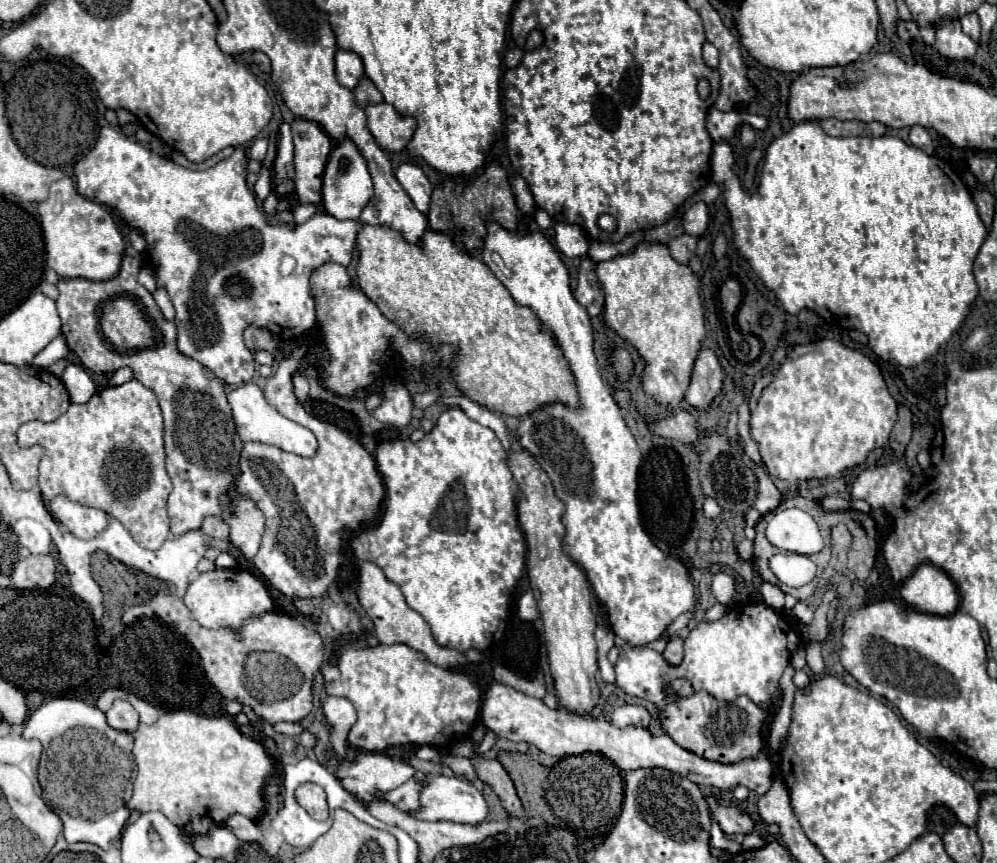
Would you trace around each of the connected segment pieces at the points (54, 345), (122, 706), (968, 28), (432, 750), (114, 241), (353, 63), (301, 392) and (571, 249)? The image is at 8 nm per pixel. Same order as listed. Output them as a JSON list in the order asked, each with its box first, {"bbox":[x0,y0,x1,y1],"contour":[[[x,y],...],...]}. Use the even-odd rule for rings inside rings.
[{"bbox":[33,335,69,369],"contour":[[[59,335],[59,337],[55,337],[55,339],[33,359],[33,365],[35,365],[35,367],[41,367],[41,369],[47,369],[49,365],[61,361],[61,359],[67,355],[67,351],[69,351],[69,347],[67,347],[67,343],[65,343],[65,337]]]},{"bbox":[107,701,139,731],"contour":[[[115,701],[107,711],[107,723],[119,731],[135,731],[139,727],[139,715],[127,701]]]},{"bbox":[959,13,981,41],"contour":[[[967,13],[967,15],[963,15],[959,21],[961,21],[961,25],[963,25],[963,31],[965,31],[967,35],[971,35],[973,41],[979,41],[981,27],[979,27],[979,21],[977,21],[977,13]]]},{"bbox":[416,745,441,763],"contour":[[[428,745],[420,746],[416,752],[416,756],[422,760],[432,761],[434,763],[441,763],[441,755],[435,747]]]},{"bbox":[37,177,125,281],"contour":[[[71,177],[55,181],[49,189],[49,197],[41,201],[37,209],[45,237],[46,267],[61,277],[85,277],[91,281],[105,281],[117,275],[125,249],[118,226],[101,203],[77,193]]]},{"bbox":[335,49,363,89],"contour":[[[339,49],[335,55],[335,71],[341,85],[345,85],[347,89],[355,89],[355,85],[363,77],[363,61],[355,51]]]},{"bbox":[293,371,309,403],"contour":[[[299,371],[299,373],[294,375],[293,386],[294,386],[294,393],[299,402],[301,403],[305,402],[308,399],[309,395],[309,383],[303,371]]]},{"bbox":[555,223,589,257],"contour":[[[555,223],[555,243],[567,257],[583,257],[589,249],[587,233],[571,223]]]}]

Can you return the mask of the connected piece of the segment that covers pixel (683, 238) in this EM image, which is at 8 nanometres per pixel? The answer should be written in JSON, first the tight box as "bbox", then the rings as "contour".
{"bbox":[669,235,697,263],"contour":[[[679,235],[679,237],[669,241],[669,249],[671,249],[671,255],[679,263],[687,263],[697,249],[697,239],[691,237],[691,235]]]}

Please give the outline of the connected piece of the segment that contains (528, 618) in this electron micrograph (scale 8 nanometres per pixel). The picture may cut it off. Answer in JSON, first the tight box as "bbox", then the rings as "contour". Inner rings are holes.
{"bbox":[517,591,539,623],"contour":[[[531,591],[523,593],[523,597],[519,599],[519,605],[517,605],[517,615],[521,621],[525,623],[533,623],[535,619],[539,619],[539,609],[537,609],[537,601],[533,597]]]}

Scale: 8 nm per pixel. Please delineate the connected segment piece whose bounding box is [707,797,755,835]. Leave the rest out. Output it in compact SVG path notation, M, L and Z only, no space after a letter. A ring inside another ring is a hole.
M707 797L707 803L711 807L713 817L719 821L723 833L751 833L755 827L755 821L747 811L739 811L737 807L721 807L713 797Z

